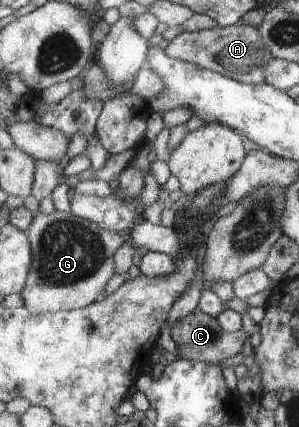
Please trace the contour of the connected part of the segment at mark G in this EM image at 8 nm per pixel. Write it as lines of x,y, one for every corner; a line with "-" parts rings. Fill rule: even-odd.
37,212
27,231
34,260
28,282
22,290
23,306
34,314
78,310
104,299
108,284
116,274
116,252
126,242
123,233
110,232
70,212

